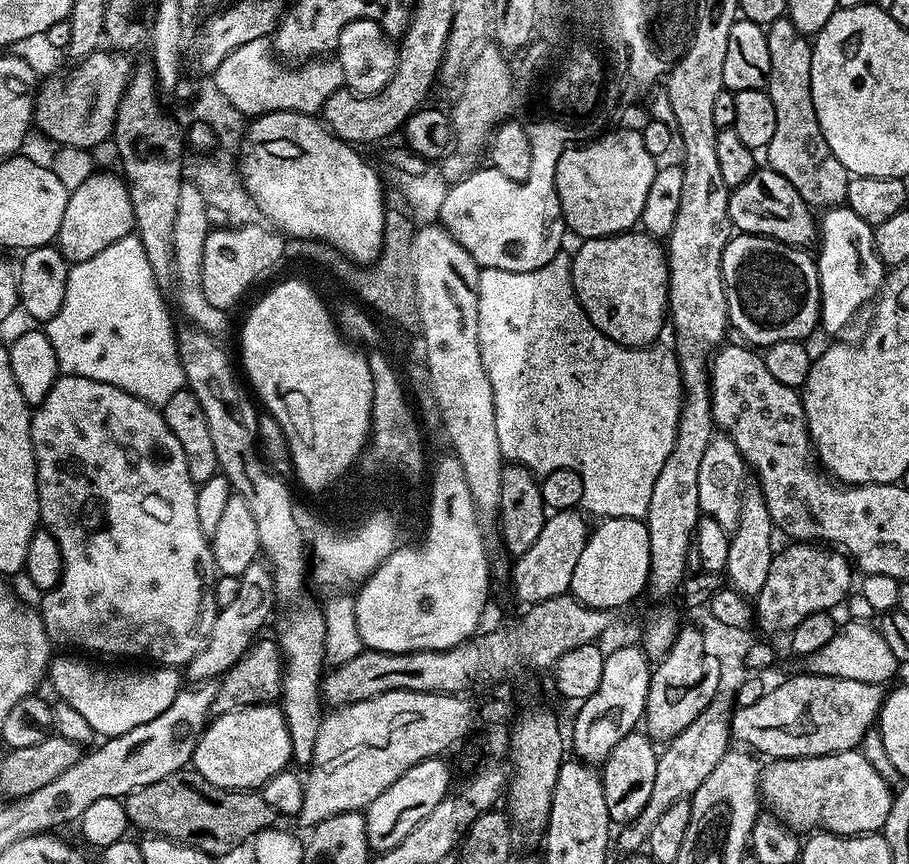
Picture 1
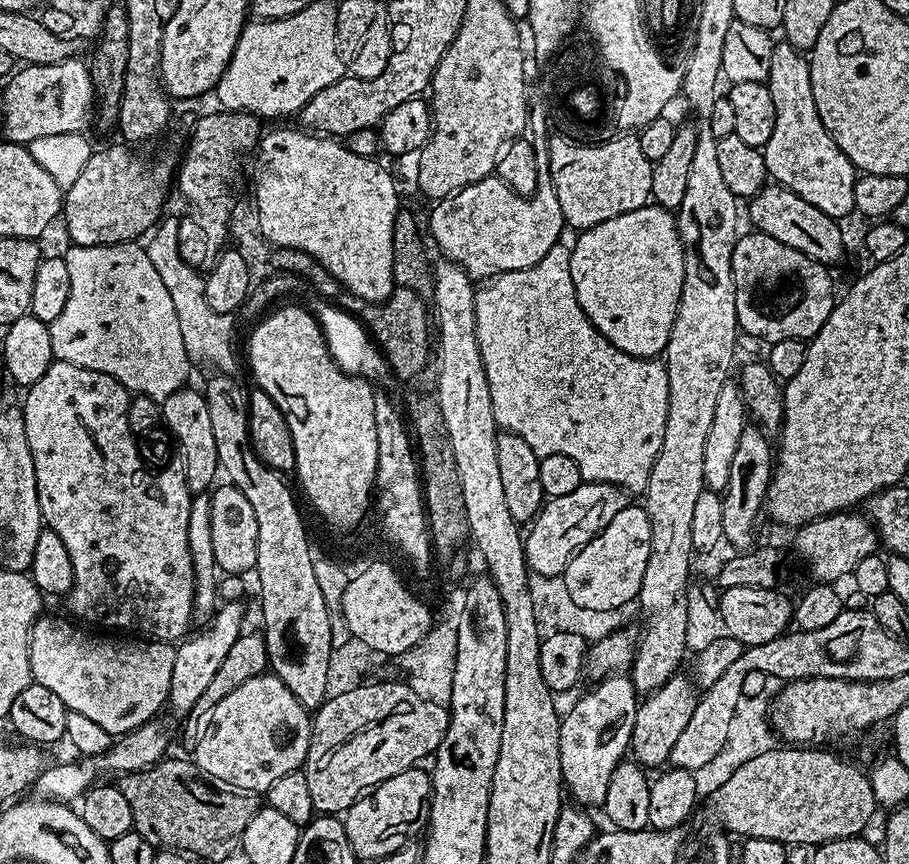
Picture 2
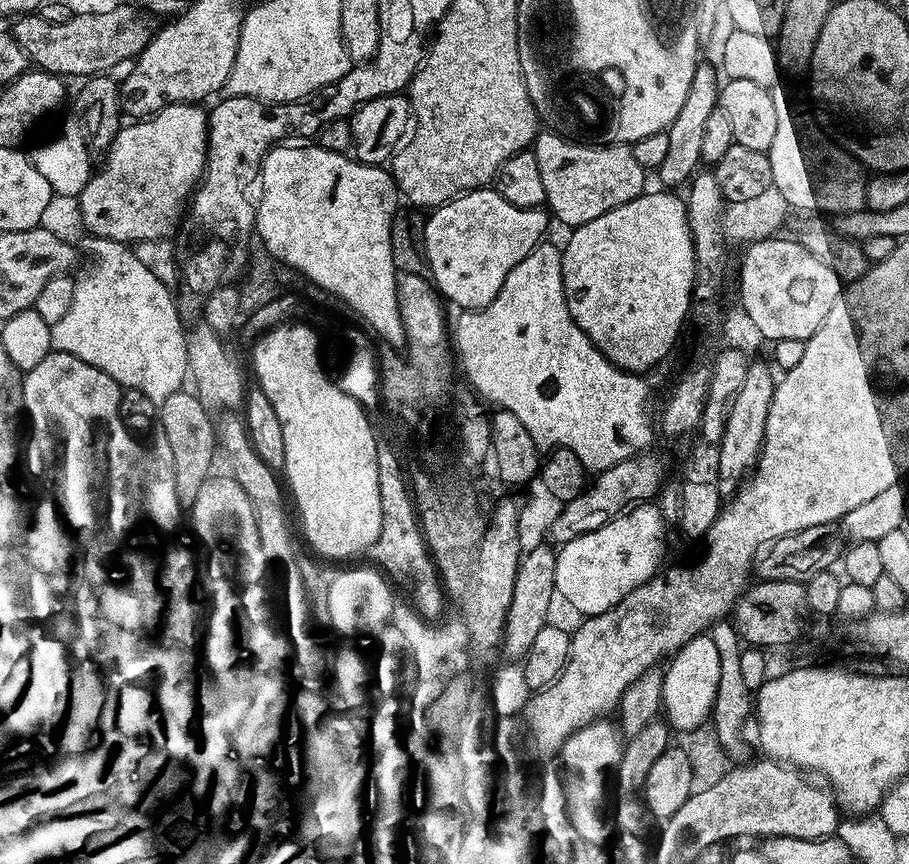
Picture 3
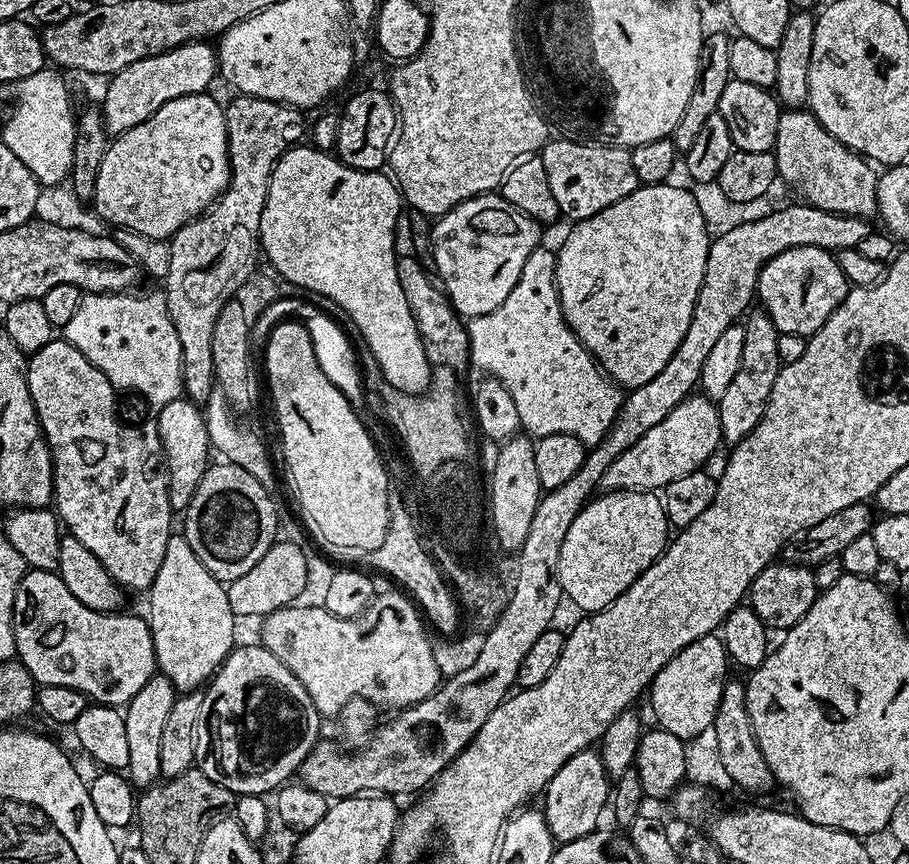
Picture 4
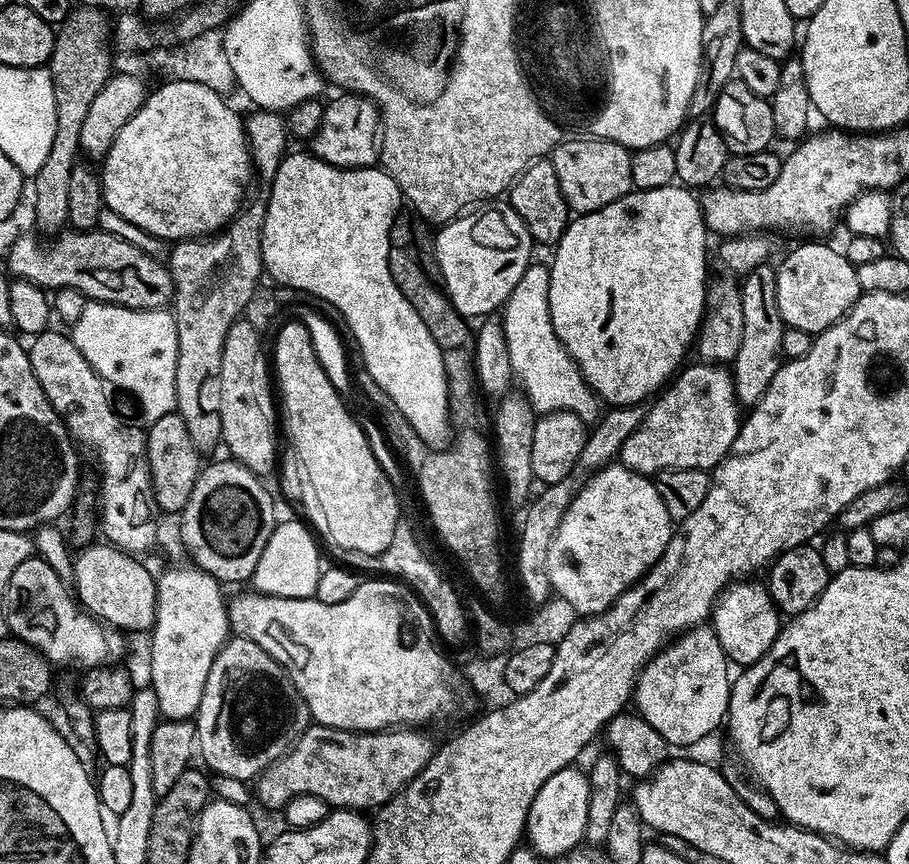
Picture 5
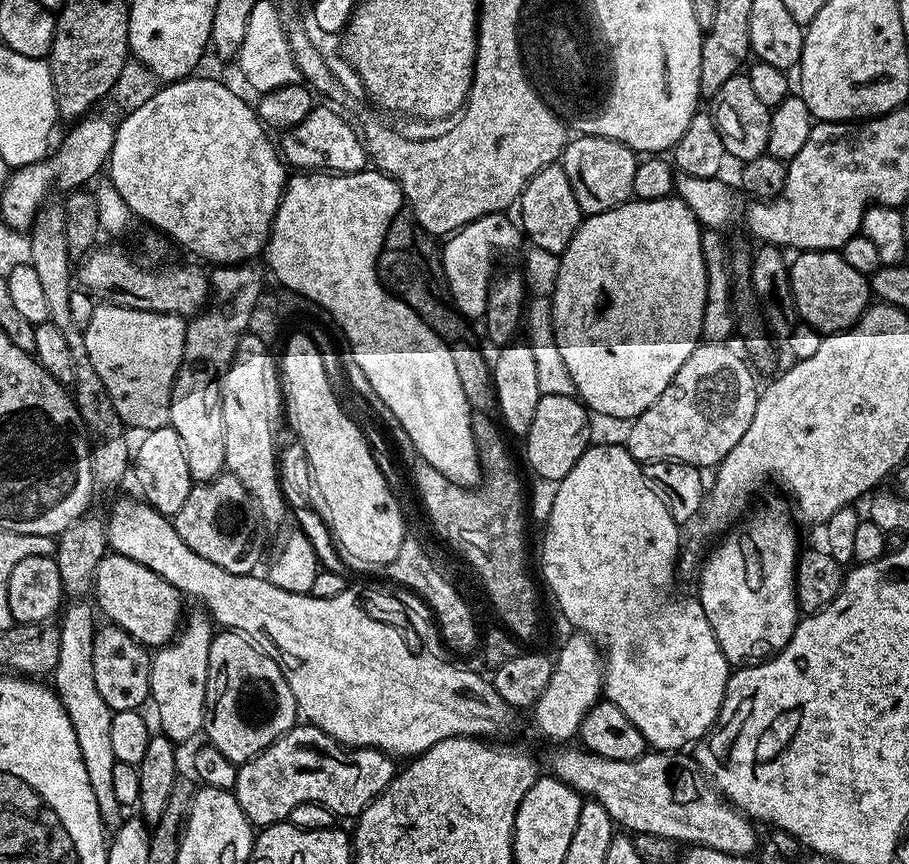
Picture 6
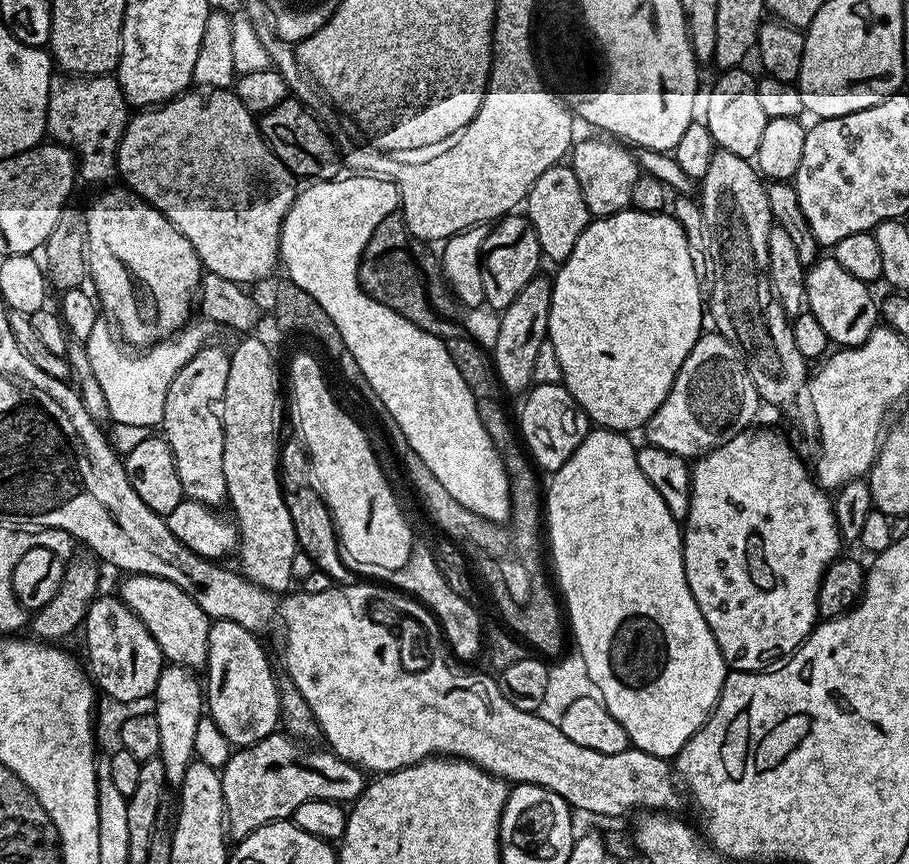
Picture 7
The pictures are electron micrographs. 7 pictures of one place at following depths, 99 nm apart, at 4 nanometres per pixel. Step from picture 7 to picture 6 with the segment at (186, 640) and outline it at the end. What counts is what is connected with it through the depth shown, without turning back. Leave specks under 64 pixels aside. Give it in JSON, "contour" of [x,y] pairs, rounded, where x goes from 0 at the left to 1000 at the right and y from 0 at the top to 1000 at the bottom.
{"contour":[[[123,639],[114,644],[112,650],[108,650],[103,677],[105,703],[111,709],[114,707],[127,726],[139,729],[164,752],[175,752],[193,741],[194,733],[200,726],[198,694],[200,696],[200,686],[187,678],[183,669],[156,655],[156,650],[147,650],[147,646]]]}

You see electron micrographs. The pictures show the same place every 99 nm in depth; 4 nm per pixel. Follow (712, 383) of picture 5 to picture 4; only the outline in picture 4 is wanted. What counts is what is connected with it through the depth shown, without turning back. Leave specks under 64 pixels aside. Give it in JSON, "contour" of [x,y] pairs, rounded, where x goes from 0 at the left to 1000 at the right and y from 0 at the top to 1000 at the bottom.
{"contour":[[[773,456],[757,458],[724,488],[724,493],[717,494],[714,500],[706,502],[693,521],[680,525],[675,535],[671,535],[671,544],[662,549],[660,565],[664,567],[681,567],[684,569],[722,569],[729,567],[741,553],[750,553],[755,549],[773,543],[774,536],[788,523],[788,517],[793,517],[794,506],[792,503],[792,473],[784,464]]]}

